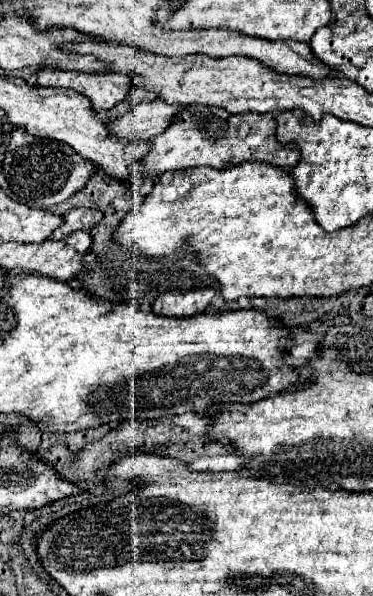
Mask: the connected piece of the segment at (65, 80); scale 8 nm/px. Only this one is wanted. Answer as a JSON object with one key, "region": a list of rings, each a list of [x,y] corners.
{"region":[[[43,67],[37,73],[37,85],[41,87],[67,87],[83,93],[91,99],[93,109],[113,109],[133,89],[133,81],[125,73],[77,73],[61,71],[55,67]]]}

